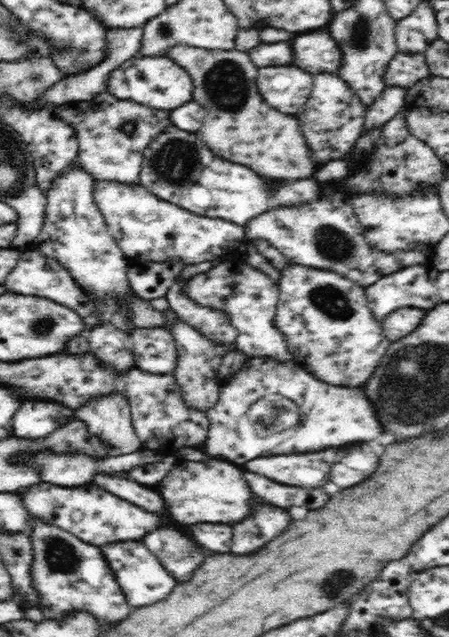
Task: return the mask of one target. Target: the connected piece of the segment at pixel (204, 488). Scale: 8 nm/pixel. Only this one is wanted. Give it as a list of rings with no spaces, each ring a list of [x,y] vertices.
[[[219,460],[191,462],[187,472],[183,472],[183,468],[173,470],[171,480],[163,478],[161,482],[163,482],[163,490],[169,492],[169,494],[161,494],[167,502],[167,510],[173,516],[173,520],[181,524],[241,522],[253,516],[257,508],[257,496],[249,490],[249,485],[245,482],[241,470],[227,462],[219,462]]]

